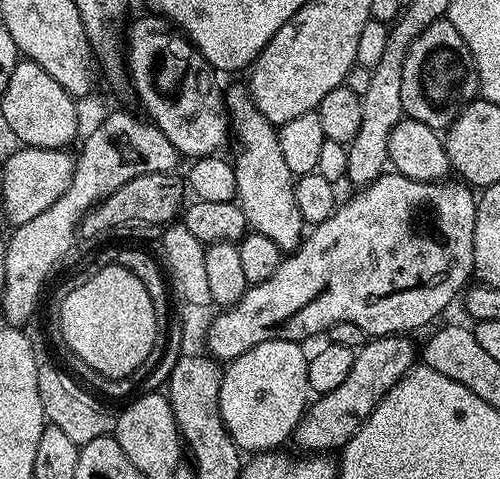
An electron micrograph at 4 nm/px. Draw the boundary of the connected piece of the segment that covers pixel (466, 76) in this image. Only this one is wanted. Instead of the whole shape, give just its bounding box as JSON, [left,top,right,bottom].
[401,18,479,130]

